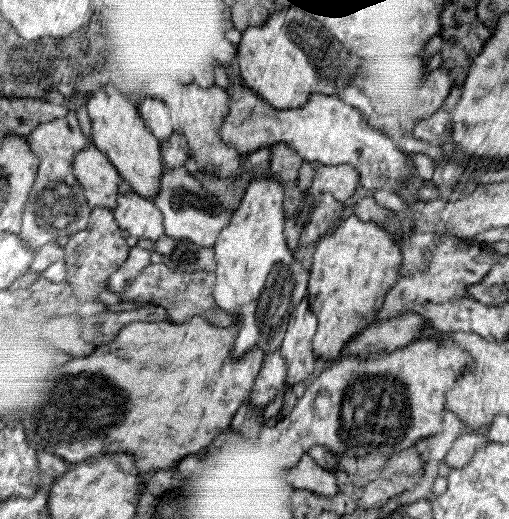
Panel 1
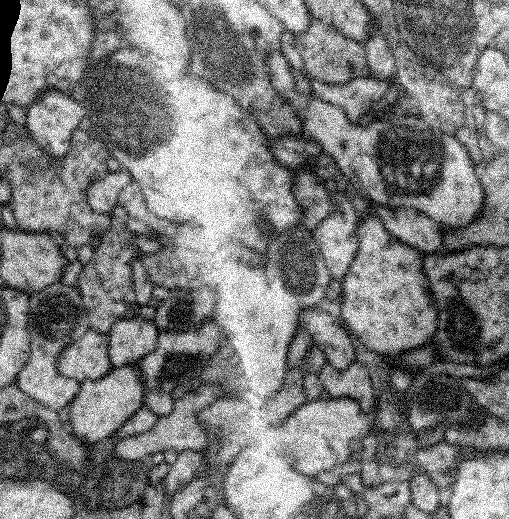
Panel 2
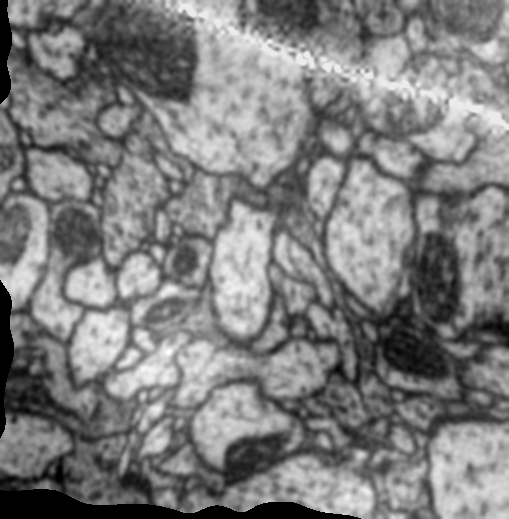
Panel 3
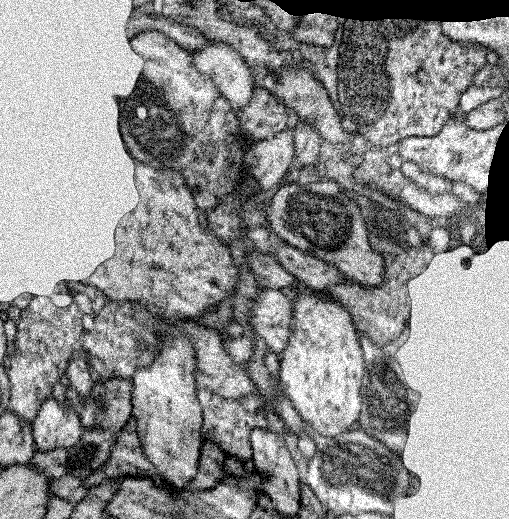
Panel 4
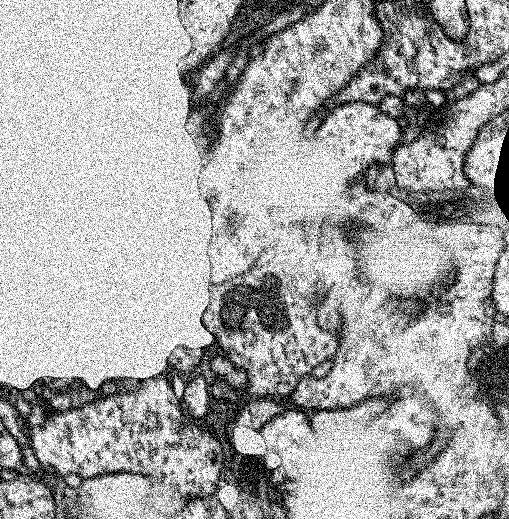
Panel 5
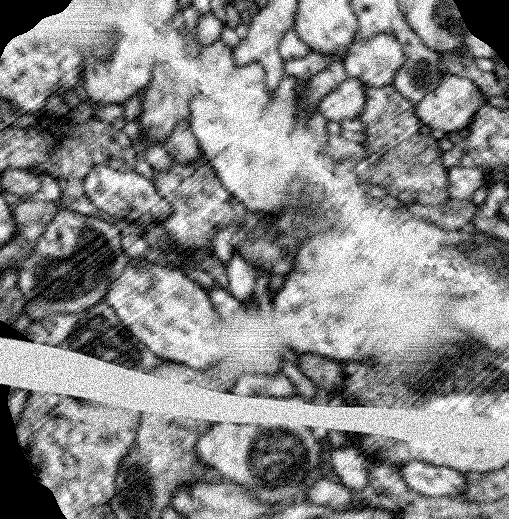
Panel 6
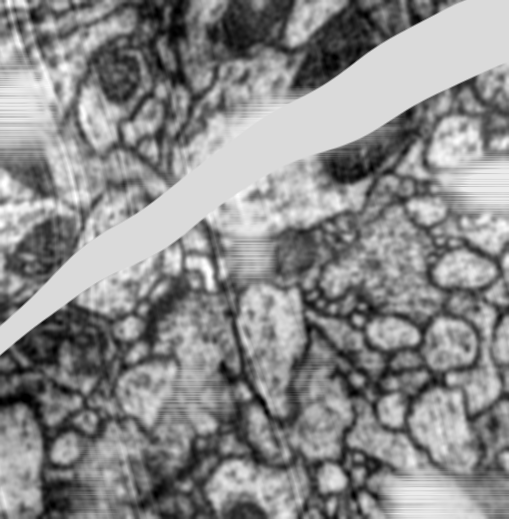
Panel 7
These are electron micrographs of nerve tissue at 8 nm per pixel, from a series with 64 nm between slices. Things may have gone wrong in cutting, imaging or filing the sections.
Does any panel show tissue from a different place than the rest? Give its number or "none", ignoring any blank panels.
5

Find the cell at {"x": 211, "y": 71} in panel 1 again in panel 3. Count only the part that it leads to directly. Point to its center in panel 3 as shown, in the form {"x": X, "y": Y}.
{"x": 154, "y": 412}

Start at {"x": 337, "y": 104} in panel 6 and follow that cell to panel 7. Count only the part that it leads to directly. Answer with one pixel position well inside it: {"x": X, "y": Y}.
{"x": 388, "y": 333}

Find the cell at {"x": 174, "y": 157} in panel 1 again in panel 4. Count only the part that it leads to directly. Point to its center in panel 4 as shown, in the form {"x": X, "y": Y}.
{"x": 70, "y": 488}

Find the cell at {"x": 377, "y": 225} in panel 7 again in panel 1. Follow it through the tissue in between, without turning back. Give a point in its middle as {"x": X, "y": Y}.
{"x": 92, "y": 252}

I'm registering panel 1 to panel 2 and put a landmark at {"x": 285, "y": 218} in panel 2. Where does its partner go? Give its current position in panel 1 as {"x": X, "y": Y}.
{"x": 259, "y": 348}

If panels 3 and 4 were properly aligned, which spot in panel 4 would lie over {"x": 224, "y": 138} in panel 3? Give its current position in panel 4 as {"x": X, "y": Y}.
{"x": 130, "y": 264}

